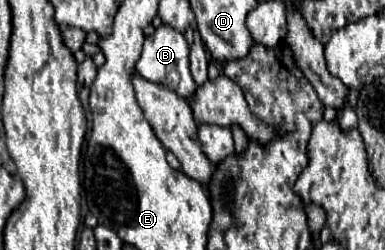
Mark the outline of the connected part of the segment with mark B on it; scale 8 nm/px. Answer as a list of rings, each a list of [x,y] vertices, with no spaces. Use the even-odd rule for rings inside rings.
[[[162,23],[150,37],[146,37],[142,47],[142,57],[138,59],[138,73],[154,83],[162,83],[168,89],[176,91],[182,97],[190,97],[196,91],[196,83],[190,75],[190,63],[188,63],[188,43],[184,33],[174,31],[170,25]]]

